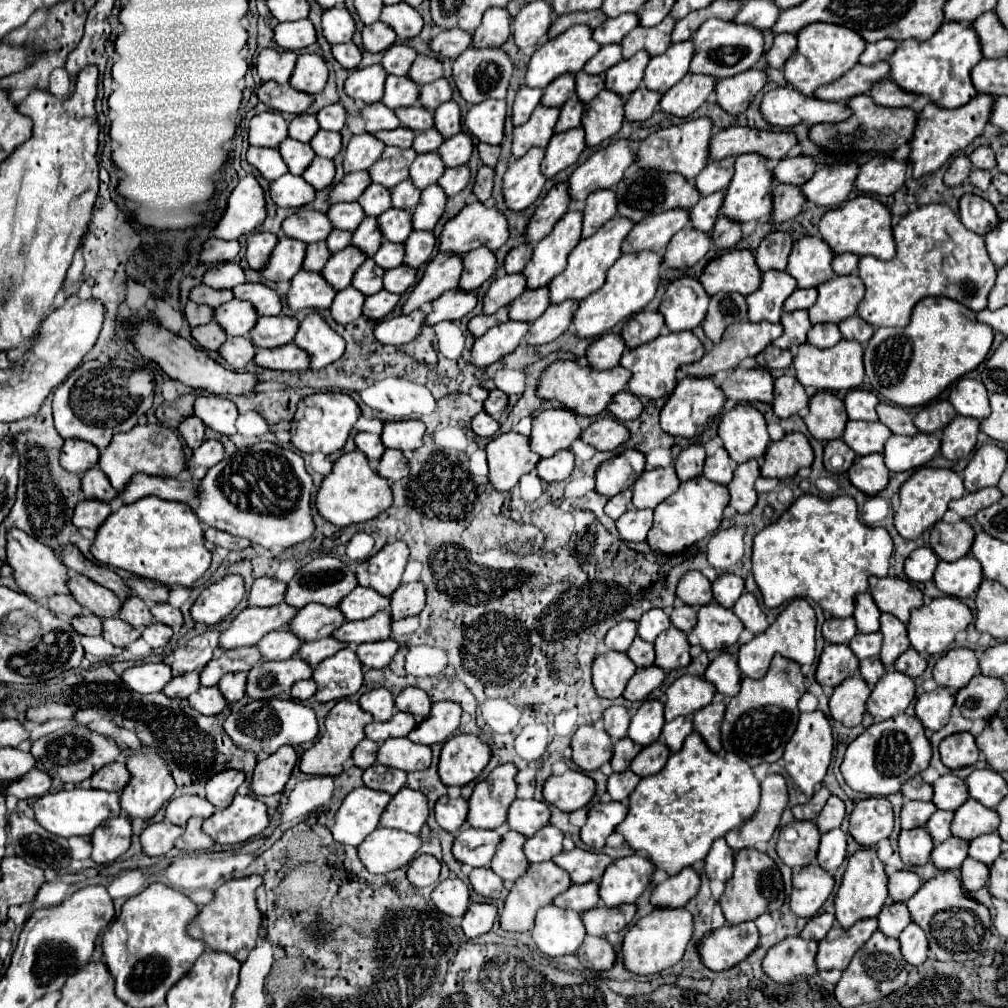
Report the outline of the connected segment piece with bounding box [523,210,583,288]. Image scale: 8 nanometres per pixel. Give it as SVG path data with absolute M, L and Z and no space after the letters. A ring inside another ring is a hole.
M567 212L551 230L551 234L535 246L533 258L523 268L529 288L547 286L557 274L565 270L569 252L581 240L581 218L583 212Z

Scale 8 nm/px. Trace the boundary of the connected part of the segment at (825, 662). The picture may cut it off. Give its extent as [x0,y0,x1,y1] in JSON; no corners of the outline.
[815,644,859,686]

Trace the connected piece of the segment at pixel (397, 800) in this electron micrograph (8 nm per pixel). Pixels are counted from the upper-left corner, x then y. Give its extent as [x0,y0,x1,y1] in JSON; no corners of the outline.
[379,788,429,834]

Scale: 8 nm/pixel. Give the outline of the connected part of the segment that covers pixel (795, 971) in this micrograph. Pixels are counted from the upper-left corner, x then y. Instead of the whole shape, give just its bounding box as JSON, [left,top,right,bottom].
[763,936,817,984]

